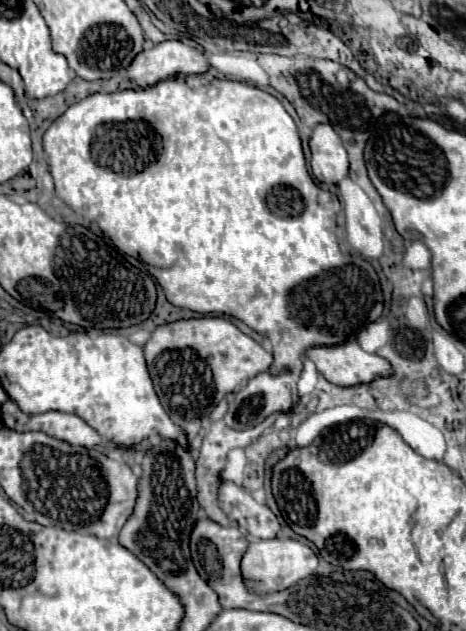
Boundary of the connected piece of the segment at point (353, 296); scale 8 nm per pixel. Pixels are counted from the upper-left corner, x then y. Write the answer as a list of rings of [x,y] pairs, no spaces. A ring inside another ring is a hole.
[[[165,79],[153,87],[145,87],[145,89],[125,89],[119,93],[93,93],[89,97],[85,97],[79,103],[73,103],[61,117],[57,117],[51,127],[45,131],[43,135],[43,149],[49,155],[49,171],[53,175],[55,181],[55,193],[59,199],[63,199],[67,205],[71,205],[71,209],[83,217],[87,217],[89,221],[95,221],[101,231],[115,243],[117,249],[121,249],[123,253],[131,255],[131,249],[135,249],[135,255],[141,257],[145,263],[159,267],[159,269],[173,269],[173,281],[169,281],[169,289],[165,291],[165,297],[171,305],[181,307],[181,309],[189,309],[189,311],[197,311],[197,313],[223,313],[223,315],[231,315],[239,321],[243,321],[245,325],[249,325],[251,329],[255,329],[257,333],[265,335],[271,343],[273,343],[273,365],[271,369],[267,369],[265,373],[259,373],[257,377],[253,377],[249,381],[247,387],[243,387],[235,399],[229,403],[229,411],[223,417],[223,423],[227,425],[211,425],[209,427],[209,437],[214,445],[214,453],[209,453],[209,437],[203,437],[203,445],[201,445],[201,453],[197,457],[197,501],[199,505],[205,509],[207,517],[223,527],[229,525],[227,515],[219,509],[217,505],[217,487],[219,487],[219,473],[223,471],[223,465],[226,464],[227,454],[235,447],[247,447],[253,439],[255,439],[255,427],[259,425],[263,419],[267,419],[271,413],[283,411],[287,413],[293,407],[293,395],[291,395],[291,387],[295,385],[297,377],[301,373],[303,367],[303,357],[309,349],[313,347],[331,347],[331,345],[341,345],[345,341],[355,341],[361,327],[365,327],[371,317],[373,321],[377,321],[383,313],[383,293],[377,285],[377,273],[373,269],[373,265],[367,261],[367,267],[345,267],[345,259],[339,251],[337,245],[337,237],[335,237],[335,203],[331,193],[325,193],[319,185],[315,185],[315,181],[311,179],[309,171],[307,171],[307,163],[305,163],[305,155],[301,149],[301,139],[297,133],[297,125],[293,121],[293,117],[285,111],[285,107],[269,93],[239,83],[239,81],[221,81],[221,79],[213,79],[207,85],[199,85],[199,87],[189,87],[185,81],[179,79]],[[283,203],[283,215],[277,213],[275,207],[281,209]],[[331,271],[331,283],[309,283],[321,275],[329,275]],[[216,445],[223,445],[223,451],[218,451]]]

